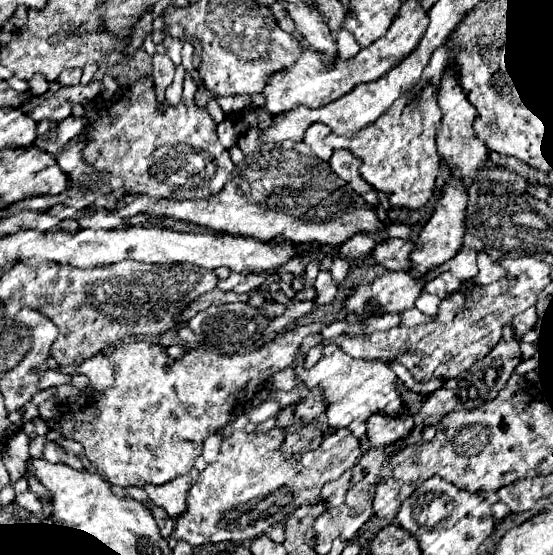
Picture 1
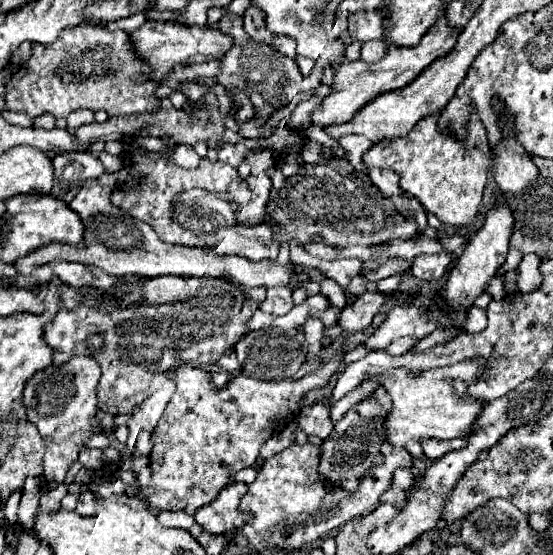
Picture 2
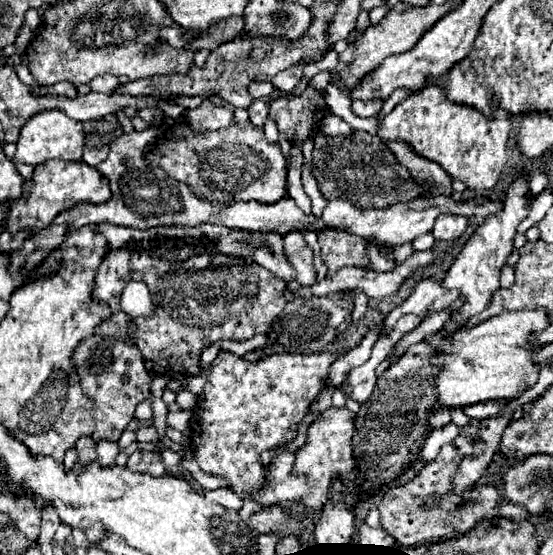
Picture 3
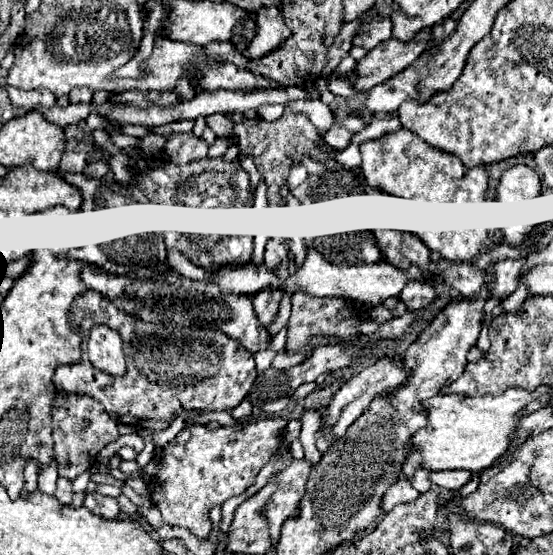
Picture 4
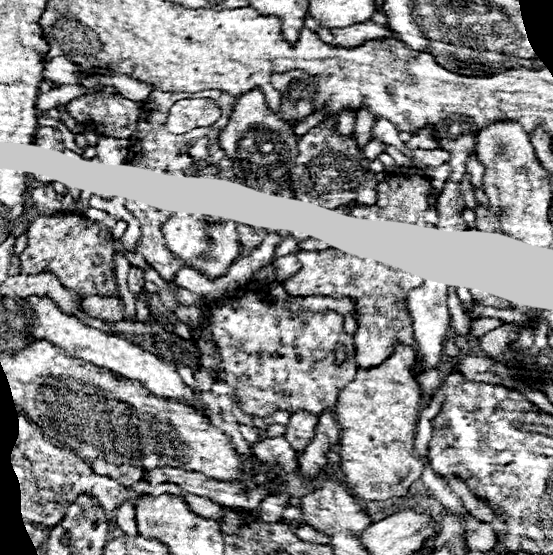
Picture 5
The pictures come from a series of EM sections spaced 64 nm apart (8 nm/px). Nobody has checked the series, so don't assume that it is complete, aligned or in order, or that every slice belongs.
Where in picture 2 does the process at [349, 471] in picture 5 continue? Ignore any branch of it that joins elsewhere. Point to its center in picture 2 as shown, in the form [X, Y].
[447, 175]

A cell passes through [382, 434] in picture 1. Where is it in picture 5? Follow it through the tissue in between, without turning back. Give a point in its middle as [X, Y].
[125, 517]

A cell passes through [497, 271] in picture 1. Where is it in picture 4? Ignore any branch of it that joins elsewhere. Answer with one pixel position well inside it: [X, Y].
[513, 305]

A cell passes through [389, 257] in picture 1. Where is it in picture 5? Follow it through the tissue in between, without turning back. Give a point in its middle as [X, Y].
[300, 428]

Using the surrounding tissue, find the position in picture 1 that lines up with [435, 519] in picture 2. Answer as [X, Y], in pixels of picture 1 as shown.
[376, 506]

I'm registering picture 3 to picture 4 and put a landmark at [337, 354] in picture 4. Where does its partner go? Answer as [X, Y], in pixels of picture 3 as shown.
[370, 293]

